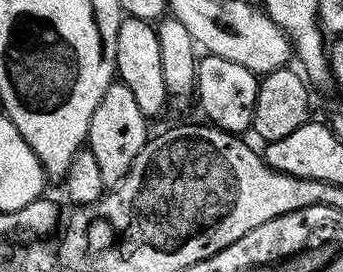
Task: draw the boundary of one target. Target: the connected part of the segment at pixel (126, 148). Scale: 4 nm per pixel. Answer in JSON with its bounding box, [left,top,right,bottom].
[86,79,150,187]

